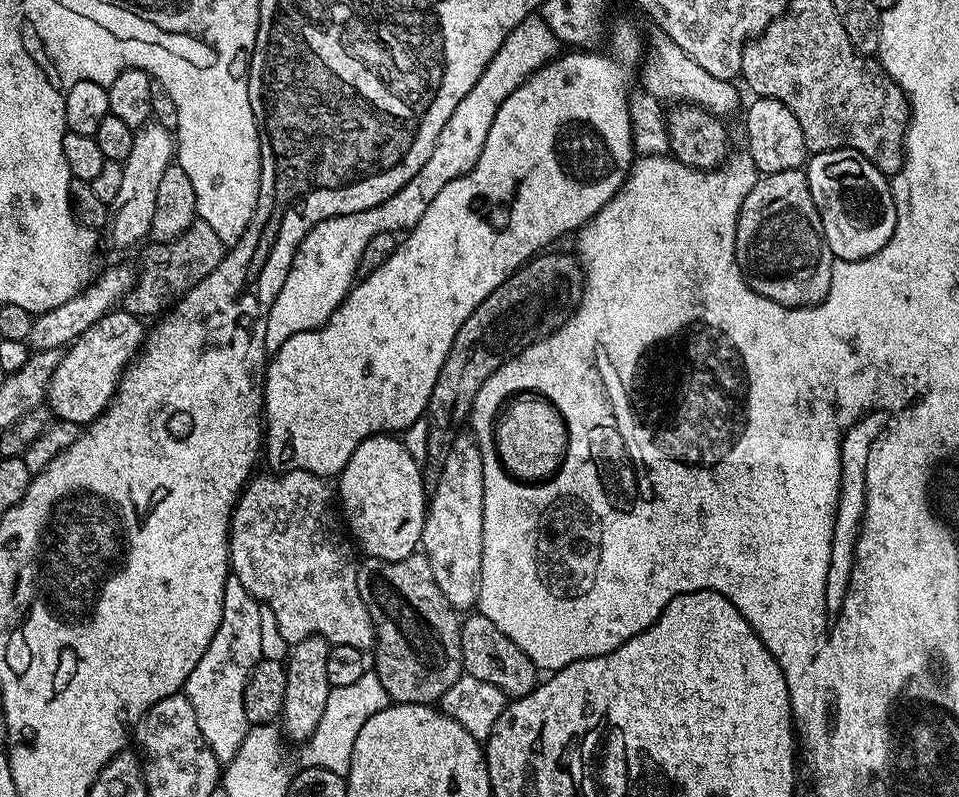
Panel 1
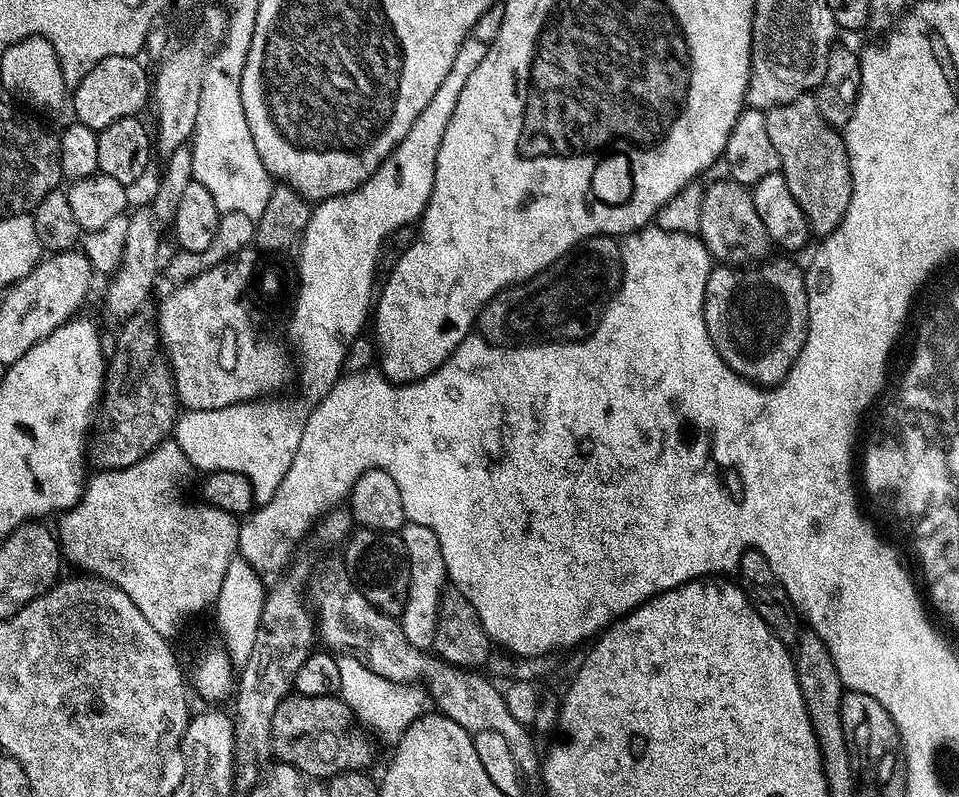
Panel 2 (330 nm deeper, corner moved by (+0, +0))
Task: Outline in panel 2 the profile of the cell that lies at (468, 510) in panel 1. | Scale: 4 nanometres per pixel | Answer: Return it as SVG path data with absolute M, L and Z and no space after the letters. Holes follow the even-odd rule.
M405 523L398 535L404 547L404 554L408 557L408 569L410 570L408 597L403 610L400 611L398 623L402 634L406 634L406 638L415 648L428 650L434 642L434 630L438 630L440 597L449 583L446 562L438 546L438 534L434 534L430 526Z

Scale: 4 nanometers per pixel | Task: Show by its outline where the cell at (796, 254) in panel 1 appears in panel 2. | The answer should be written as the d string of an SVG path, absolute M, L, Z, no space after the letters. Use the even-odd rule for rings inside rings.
M784 258L788 260L769 259L759 266L716 266L706 278L706 290L704 291L704 317L706 318L706 330L718 350L718 354L744 380L749 380L751 384L761 386L775 386L781 384L788 377L788 372L796 364L796 359L802 354L804 343L808 337L808 295L806 294L806 282L804 281L804 272L795 264L795 259Z

